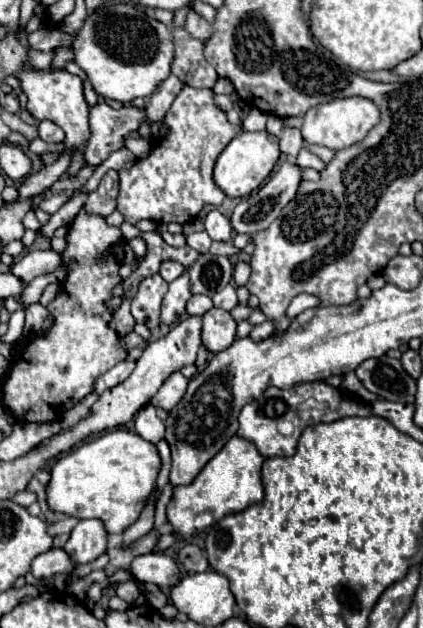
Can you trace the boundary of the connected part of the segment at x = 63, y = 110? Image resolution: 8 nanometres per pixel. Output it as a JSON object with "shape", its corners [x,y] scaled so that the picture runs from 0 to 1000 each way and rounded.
{"shape":[[[52,105],[43,115],[43,127],[47,127],[47,143],[66,153],[66,178],[85,188],[85,191],[123,191],[128,197],[137,197],[151,210],[156,210],[156,223],[151,242],[180,239],[165,258],[165,268],[156,274],[156,280],[175,283],[184,277],[184,271],[199,261],[199,229],[213,220],[213,201],[208,201],[208,175],[213,169],[199,159],[199,143],[194,143],[194,124],[175,121],[156,111],[85,111],[76,105]]]}

